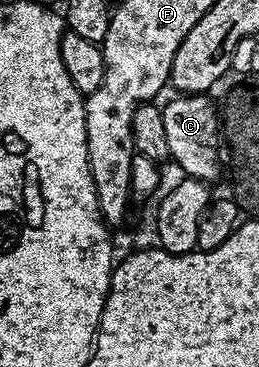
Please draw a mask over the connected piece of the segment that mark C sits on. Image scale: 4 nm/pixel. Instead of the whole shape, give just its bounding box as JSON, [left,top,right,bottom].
[163,94,221,181]

